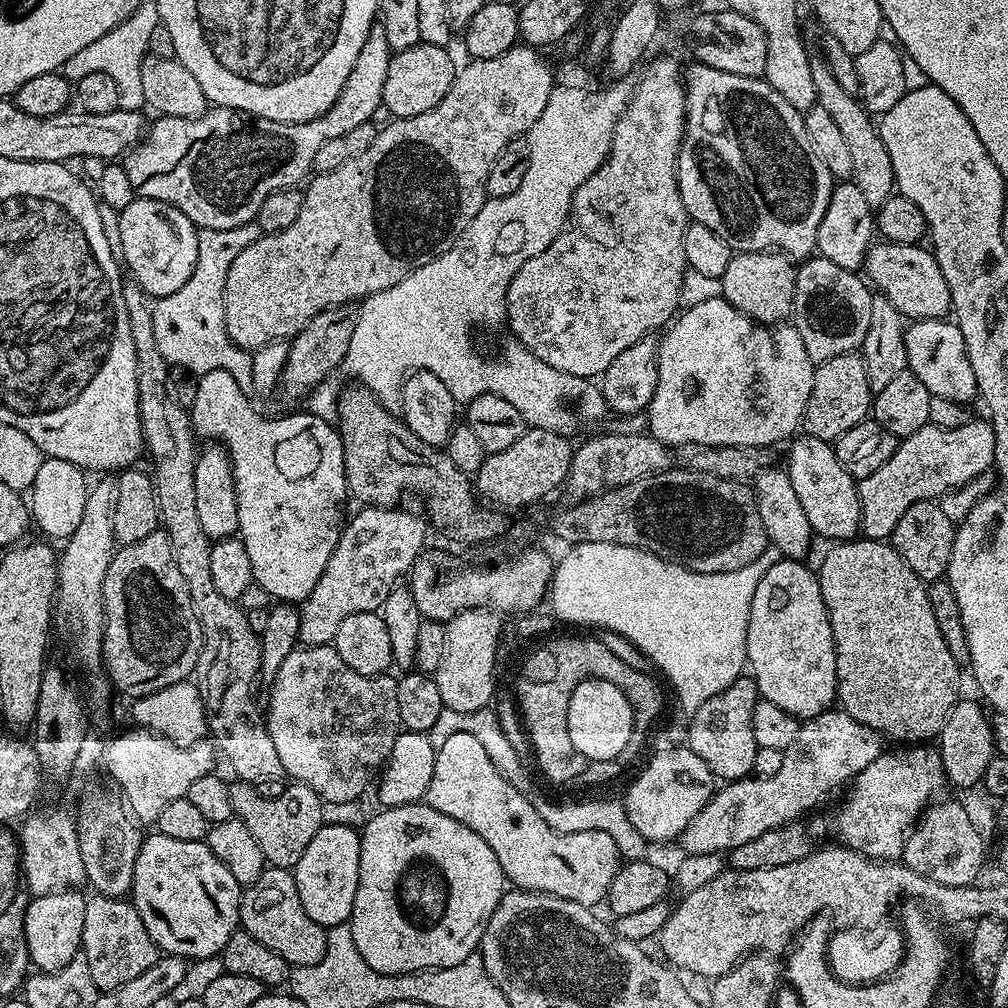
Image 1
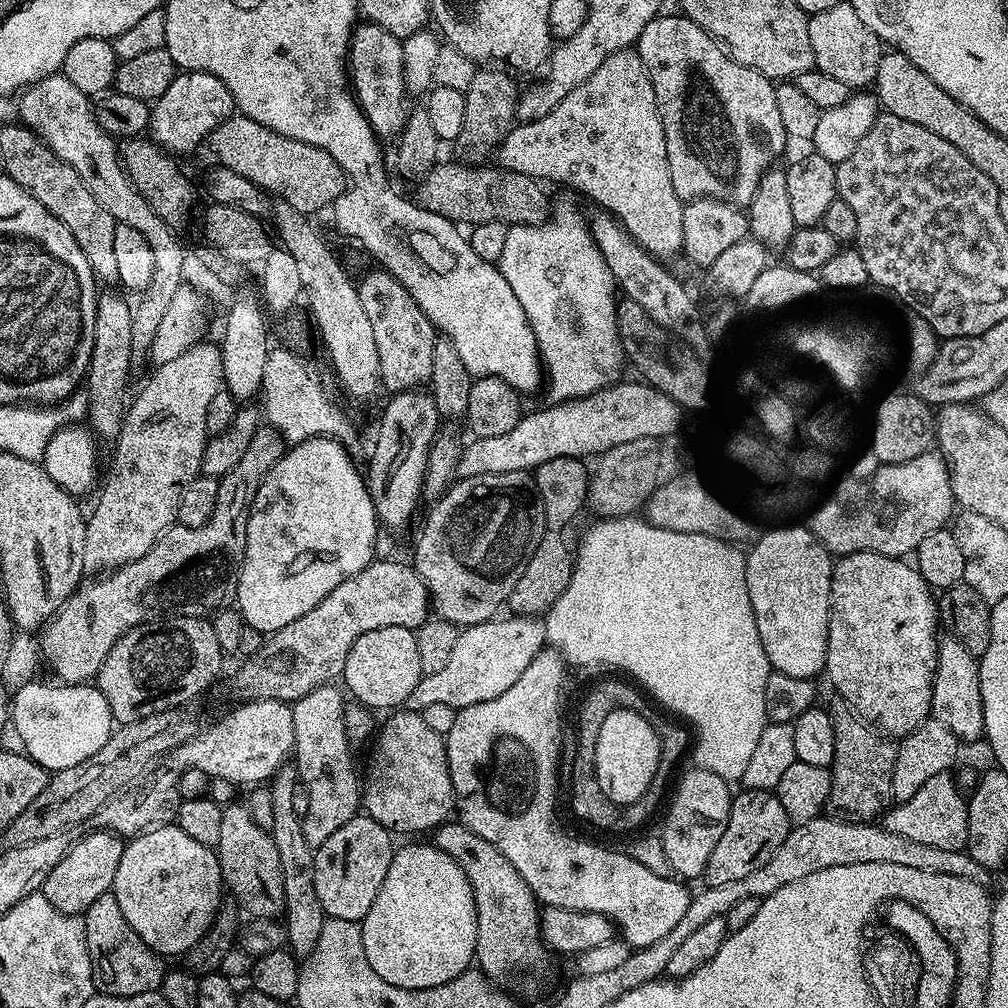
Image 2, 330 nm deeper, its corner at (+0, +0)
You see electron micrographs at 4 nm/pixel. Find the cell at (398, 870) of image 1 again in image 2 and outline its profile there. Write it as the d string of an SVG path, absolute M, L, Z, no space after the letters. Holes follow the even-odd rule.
M430 842L393 851L390 870L359 926L374 974L399 988L442 986L469 968L476 955L476 903L470 882L462 866Z

